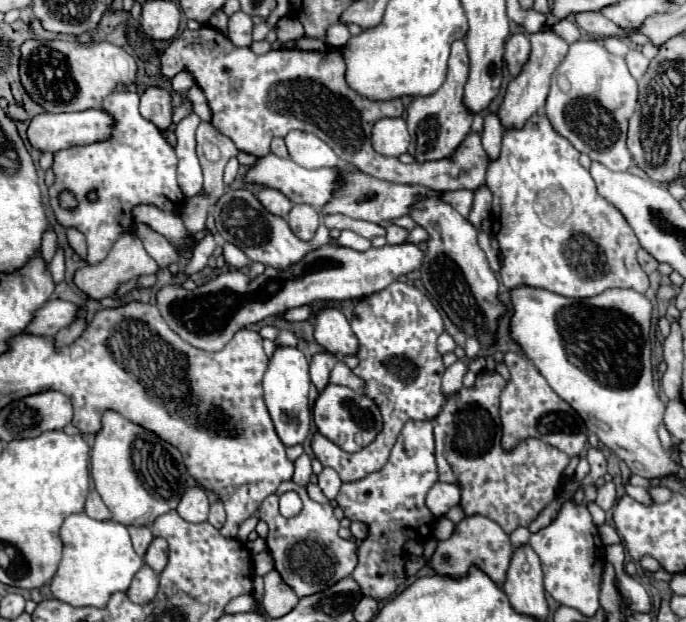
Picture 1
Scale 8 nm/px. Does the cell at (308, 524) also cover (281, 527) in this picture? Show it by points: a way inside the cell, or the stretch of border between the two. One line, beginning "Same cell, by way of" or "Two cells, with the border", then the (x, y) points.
Same cell, by way of (298, 524)

